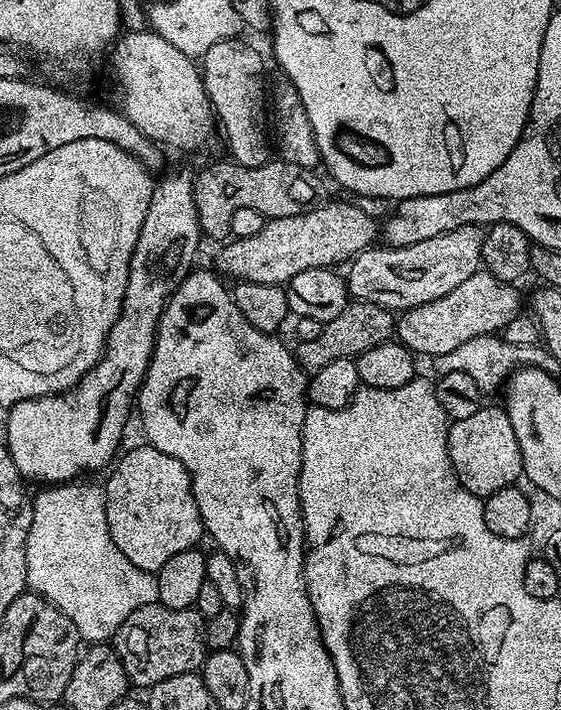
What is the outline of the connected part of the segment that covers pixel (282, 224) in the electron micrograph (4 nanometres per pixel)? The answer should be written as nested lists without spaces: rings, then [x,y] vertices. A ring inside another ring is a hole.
[[[340,200],[333,204],[321,202],[309,212],[294,214],[294,218],[268,220],[262,230],[250,234],[250,238],[236,238],[225,243],[215,267],[225,277],[233,276],[236,282],[249,280],[286,286],[290,278],[302,274],[302,270],[336,268],[340,263],[351,261],[359,252],[373,247],[377,243],[376,236],[378,240],[378,224],[358,205],[343,204]]]

